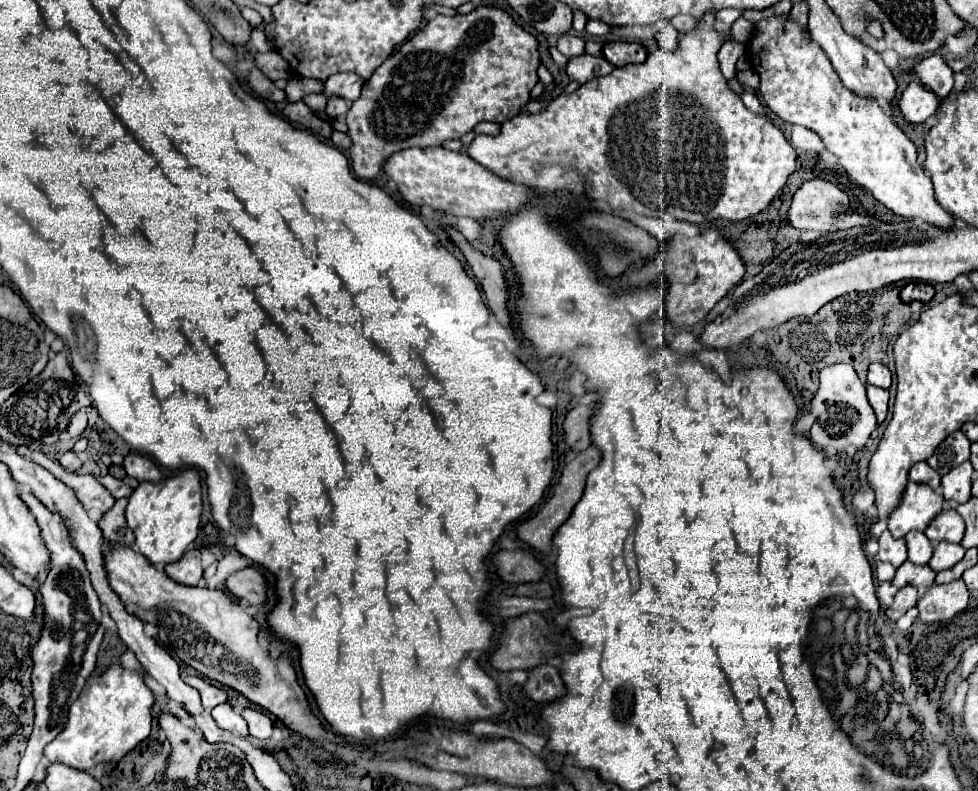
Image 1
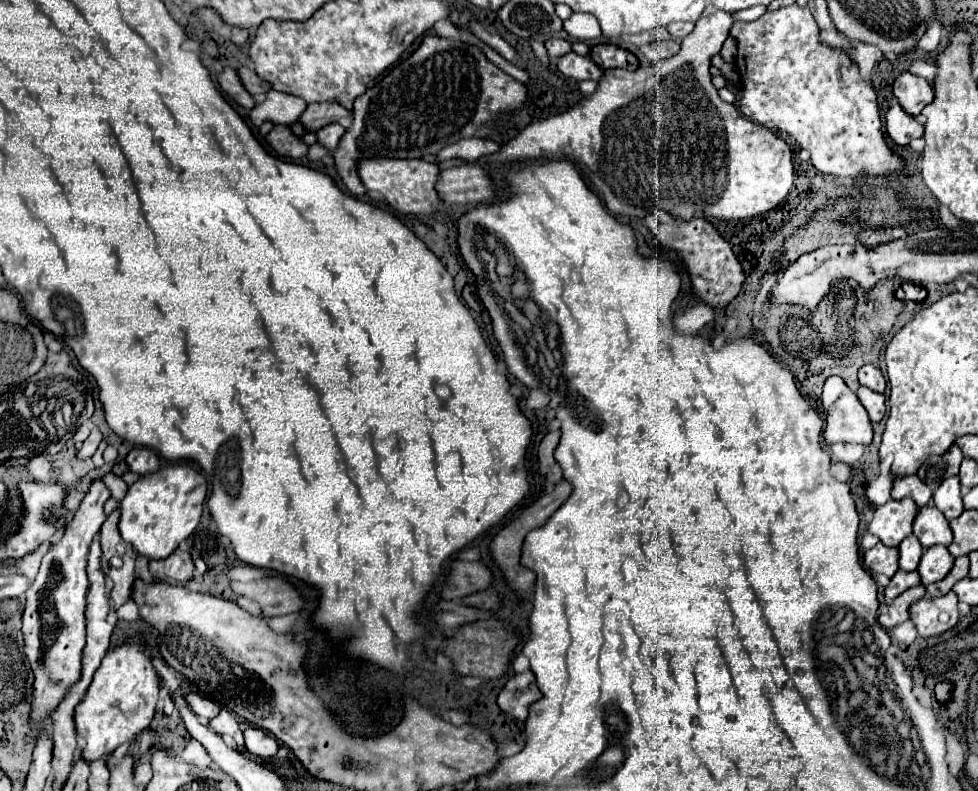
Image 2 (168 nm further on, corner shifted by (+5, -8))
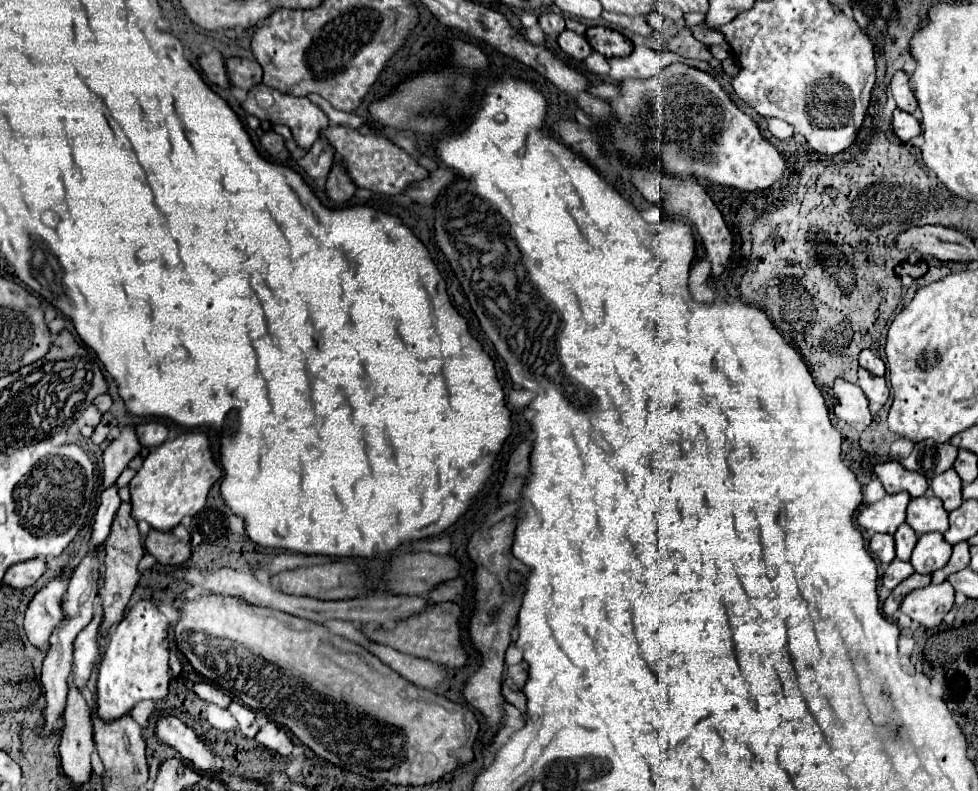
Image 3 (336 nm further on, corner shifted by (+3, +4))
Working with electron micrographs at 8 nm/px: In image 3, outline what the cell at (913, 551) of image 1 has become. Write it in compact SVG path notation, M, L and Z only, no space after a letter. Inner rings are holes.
M901 524L895 532L895 548L897 548L897 558L899 560L909 560L911 558L911 550L915 548L915 542L917 542L917 534L913 532L911 526L907 524Z

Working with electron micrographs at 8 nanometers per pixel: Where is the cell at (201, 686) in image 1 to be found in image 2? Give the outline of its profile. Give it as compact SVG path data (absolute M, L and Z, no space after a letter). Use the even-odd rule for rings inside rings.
M191 692L191 694L185 696L185 700L187 700L187 704L191 706L191 710L193 710L197 716L203 716L203 718L209 718L209 720L211 720L211 718L215 718L215 716L221 712L219 704L215 704L213 700L209 700L209 698L201 696L201 694Z

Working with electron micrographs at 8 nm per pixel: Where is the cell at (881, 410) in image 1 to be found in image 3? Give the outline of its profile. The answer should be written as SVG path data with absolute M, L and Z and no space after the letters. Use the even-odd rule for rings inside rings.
M859 368L859 388L865 392L867 400L873 404L885 404L889 400L889 388L885 378L873 376L865 368Z

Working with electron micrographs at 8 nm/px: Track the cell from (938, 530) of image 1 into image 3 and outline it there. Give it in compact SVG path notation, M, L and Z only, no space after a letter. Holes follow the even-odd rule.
M927 494L921 498L913 498L907 506L907 520L909 526L913 526L915 534L925 534L925 532L945 532L949 528L947 522L947 512L935 496ZM925 528L941 528L941 530L925 530Z

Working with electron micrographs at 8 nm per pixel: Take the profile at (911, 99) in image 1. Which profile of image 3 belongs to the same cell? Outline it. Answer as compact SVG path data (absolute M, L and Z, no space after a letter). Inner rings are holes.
M895 110L895 114L893 114L893 132L897 134L899 140L909 142L911 138L921 134L921 124L909 112Z

